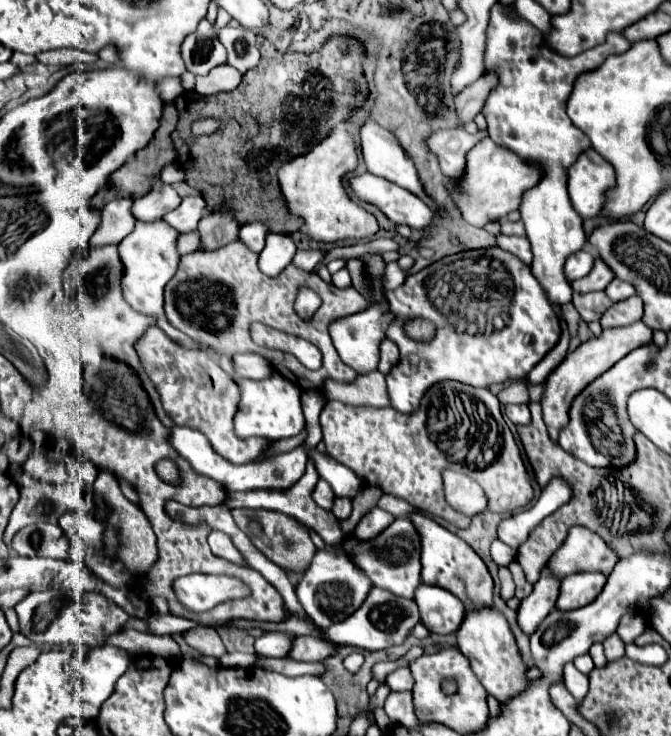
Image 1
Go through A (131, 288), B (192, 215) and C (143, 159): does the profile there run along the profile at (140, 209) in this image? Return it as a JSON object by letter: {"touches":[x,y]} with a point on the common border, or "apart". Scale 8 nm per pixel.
{"A":{"touches":[149,221]},"B":{"touches":[173,209]},"C":{"touches":[145,193]}}

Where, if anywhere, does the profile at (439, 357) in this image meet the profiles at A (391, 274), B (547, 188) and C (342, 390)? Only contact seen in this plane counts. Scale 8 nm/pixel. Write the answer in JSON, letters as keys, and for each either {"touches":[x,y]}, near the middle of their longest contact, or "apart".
{"A":{"touches":[398,286]},"B":{"touches":[540,285]},"C":{"touches":[387,391]}}

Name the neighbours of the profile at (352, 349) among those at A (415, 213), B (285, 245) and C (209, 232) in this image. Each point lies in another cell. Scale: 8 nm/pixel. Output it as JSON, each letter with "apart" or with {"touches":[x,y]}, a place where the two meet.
{"A":"apart","B":"apart","C":"apart"}

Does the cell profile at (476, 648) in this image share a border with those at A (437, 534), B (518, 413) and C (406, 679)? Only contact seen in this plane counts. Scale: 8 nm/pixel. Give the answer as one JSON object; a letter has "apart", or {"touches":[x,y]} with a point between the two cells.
{"A":{"touches":[479,605]},"B":"apart","C":"apart"}

